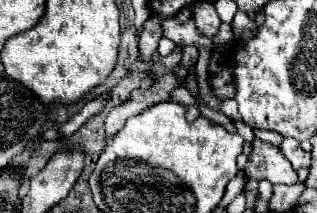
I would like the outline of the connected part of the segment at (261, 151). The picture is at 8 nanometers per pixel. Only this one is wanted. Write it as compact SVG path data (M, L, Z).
M258 138L252 142L252 154L246 166L246 176L268 180L272 184L294 184L296 172L278 146L266 144Z

